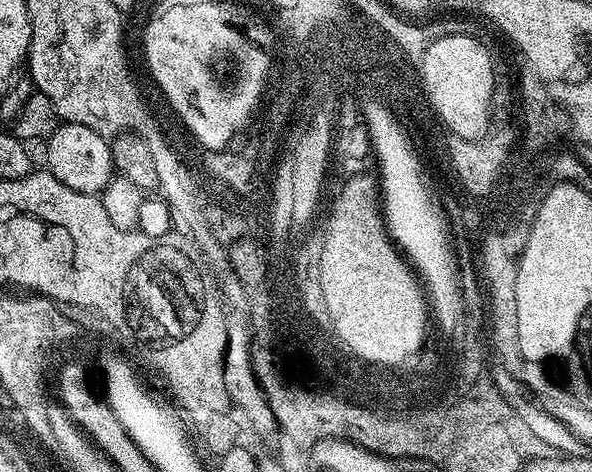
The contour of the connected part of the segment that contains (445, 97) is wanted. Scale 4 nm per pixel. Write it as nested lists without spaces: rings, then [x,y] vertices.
[[[469,34],[449,35],[441,38],[439,45],[432,45],[431,53],[425,55],[425,84],[429,94],[431,94],[431,101],[437,103],[433,108],[434,116],[443,121],[445,128],[469,135],[478,133],[487,118],[487,114],[490,113],[491,107],[489,94],[492,93],[492,82],[489,79],[491,73],[487,65],[487,55],[491,49],[479,41],[481,40],[478,36]]]

